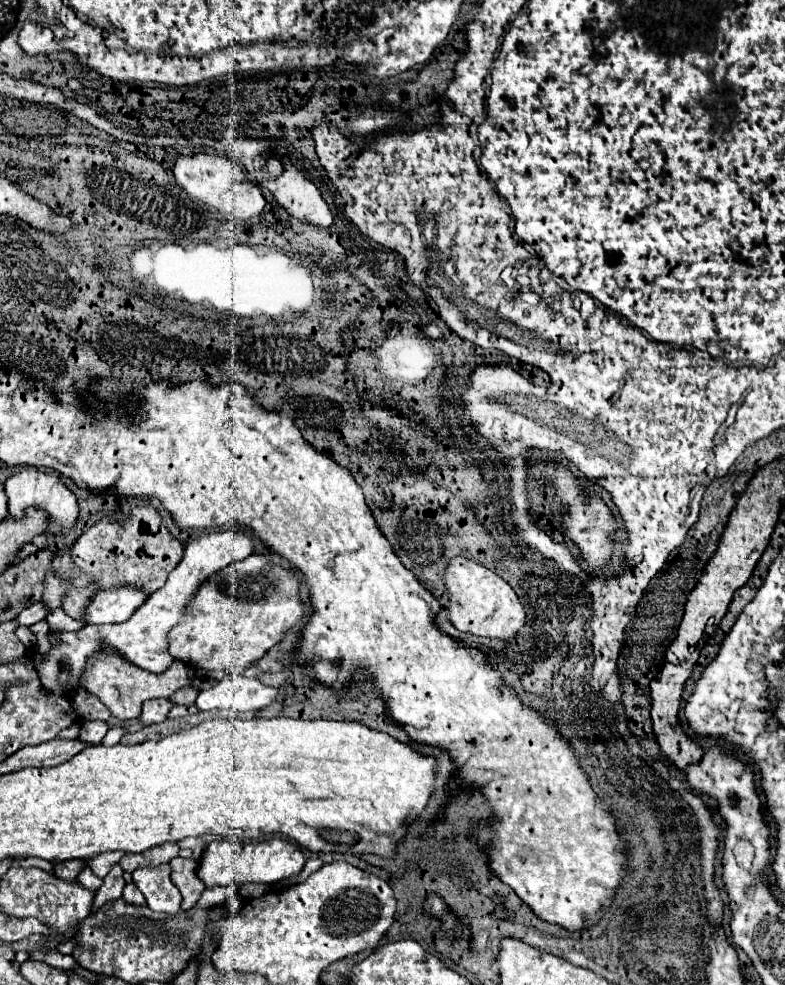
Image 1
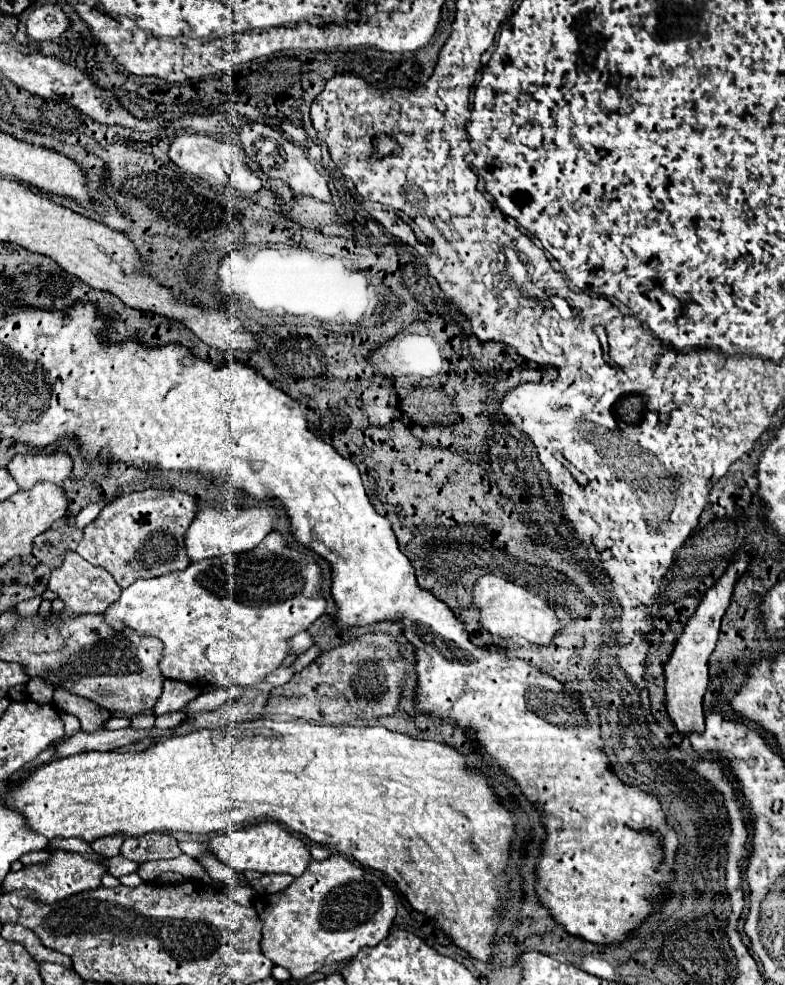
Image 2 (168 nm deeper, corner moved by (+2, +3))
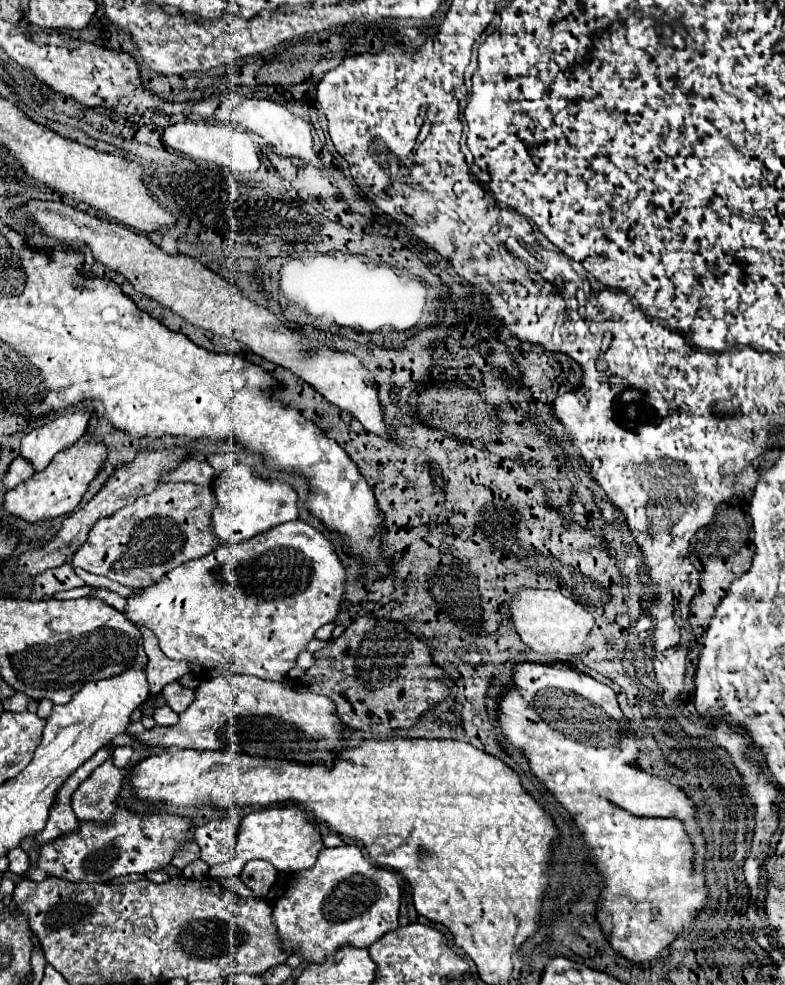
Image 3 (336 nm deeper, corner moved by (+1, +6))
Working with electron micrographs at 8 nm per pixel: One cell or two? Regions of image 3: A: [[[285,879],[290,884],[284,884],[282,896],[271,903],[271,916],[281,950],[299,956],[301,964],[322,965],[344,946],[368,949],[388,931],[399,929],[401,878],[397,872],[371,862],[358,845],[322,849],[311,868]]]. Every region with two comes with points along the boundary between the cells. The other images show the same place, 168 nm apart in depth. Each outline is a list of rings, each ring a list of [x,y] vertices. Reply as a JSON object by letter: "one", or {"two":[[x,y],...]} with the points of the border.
{"A":"one"}

